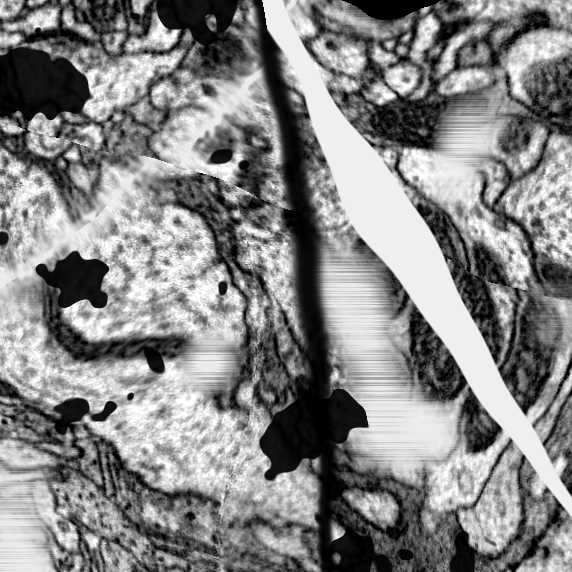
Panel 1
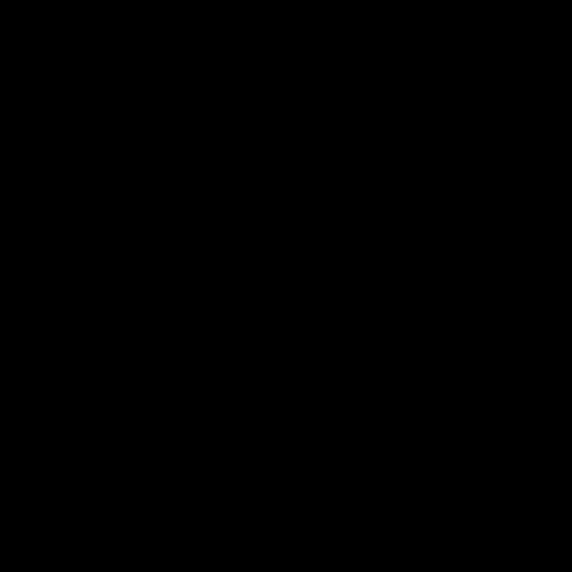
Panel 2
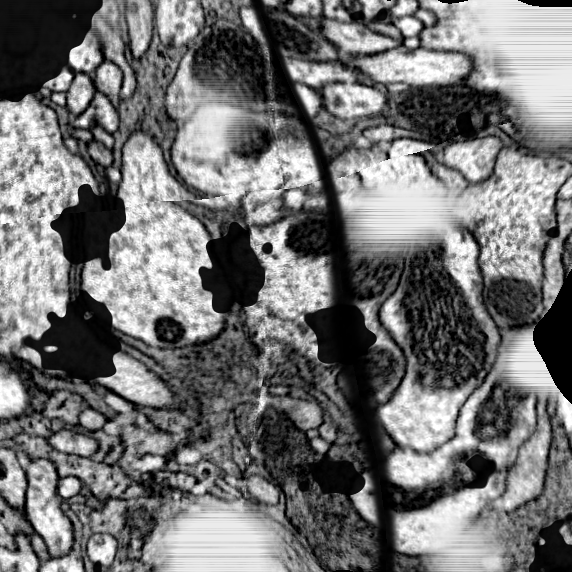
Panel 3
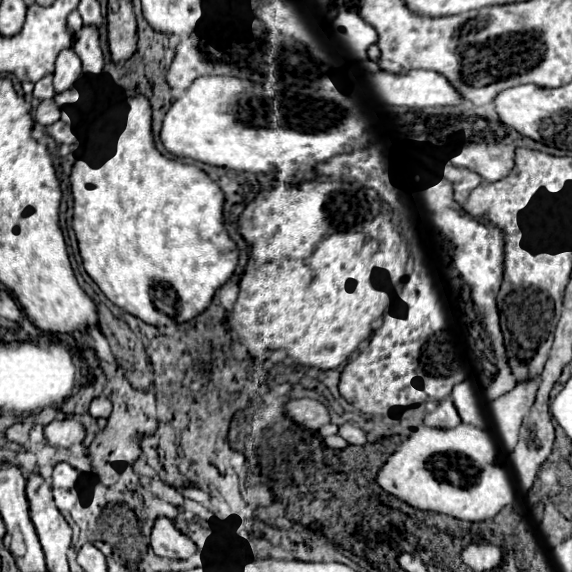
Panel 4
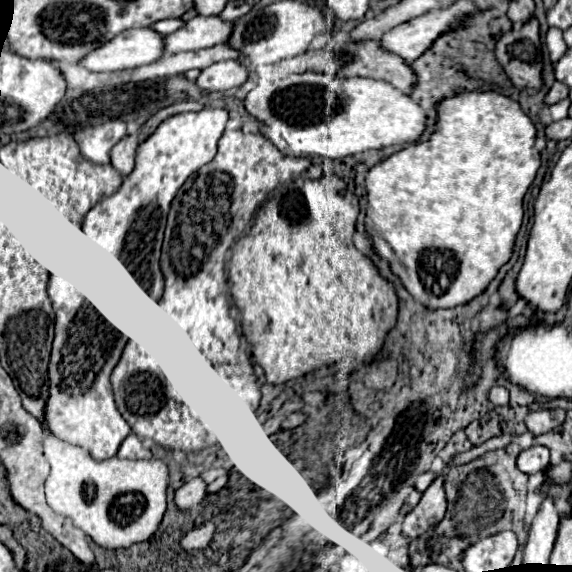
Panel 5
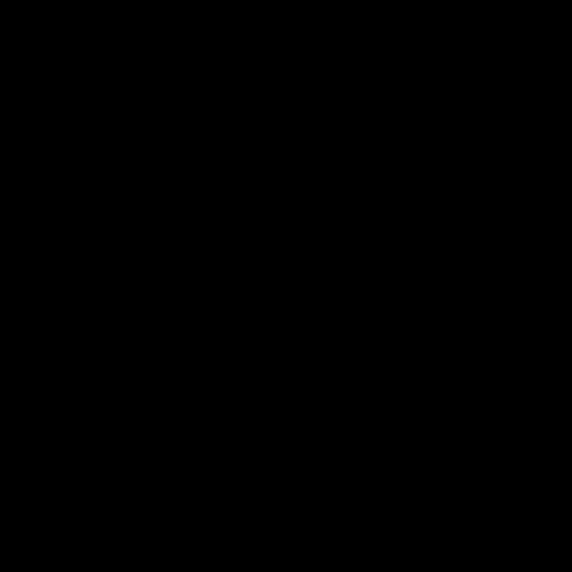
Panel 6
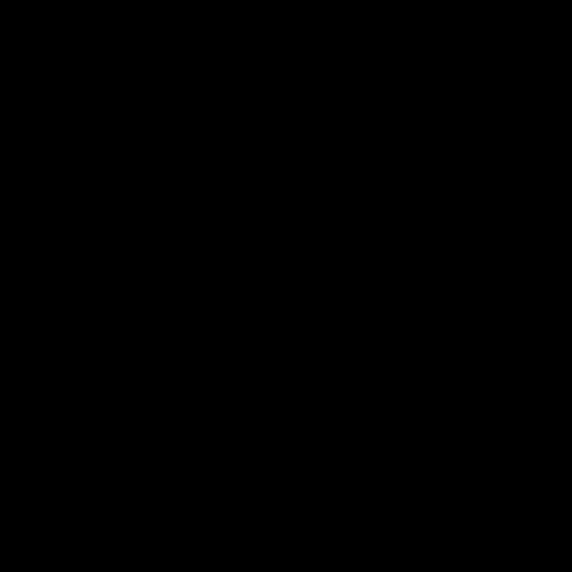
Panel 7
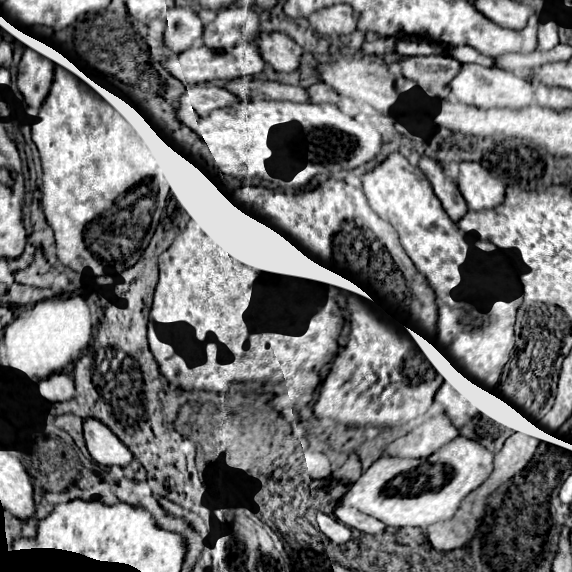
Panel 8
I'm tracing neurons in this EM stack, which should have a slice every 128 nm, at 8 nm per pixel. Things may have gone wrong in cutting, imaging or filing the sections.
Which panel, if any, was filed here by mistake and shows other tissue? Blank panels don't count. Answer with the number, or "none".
none

